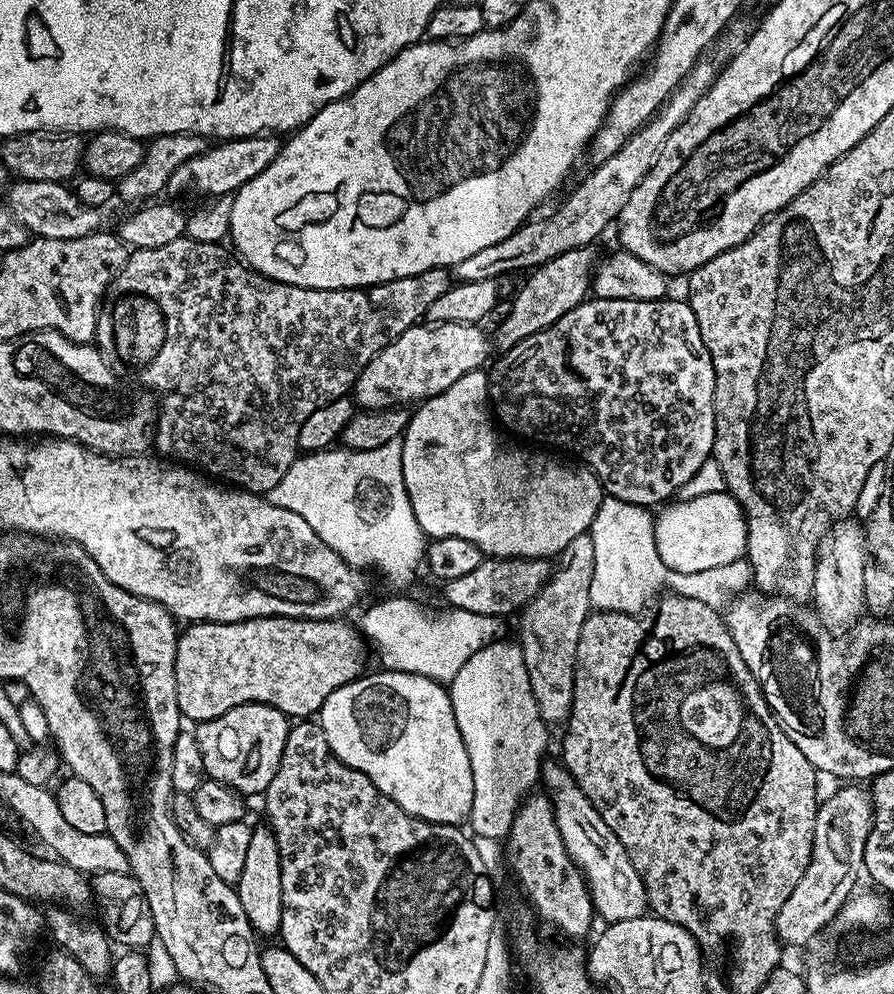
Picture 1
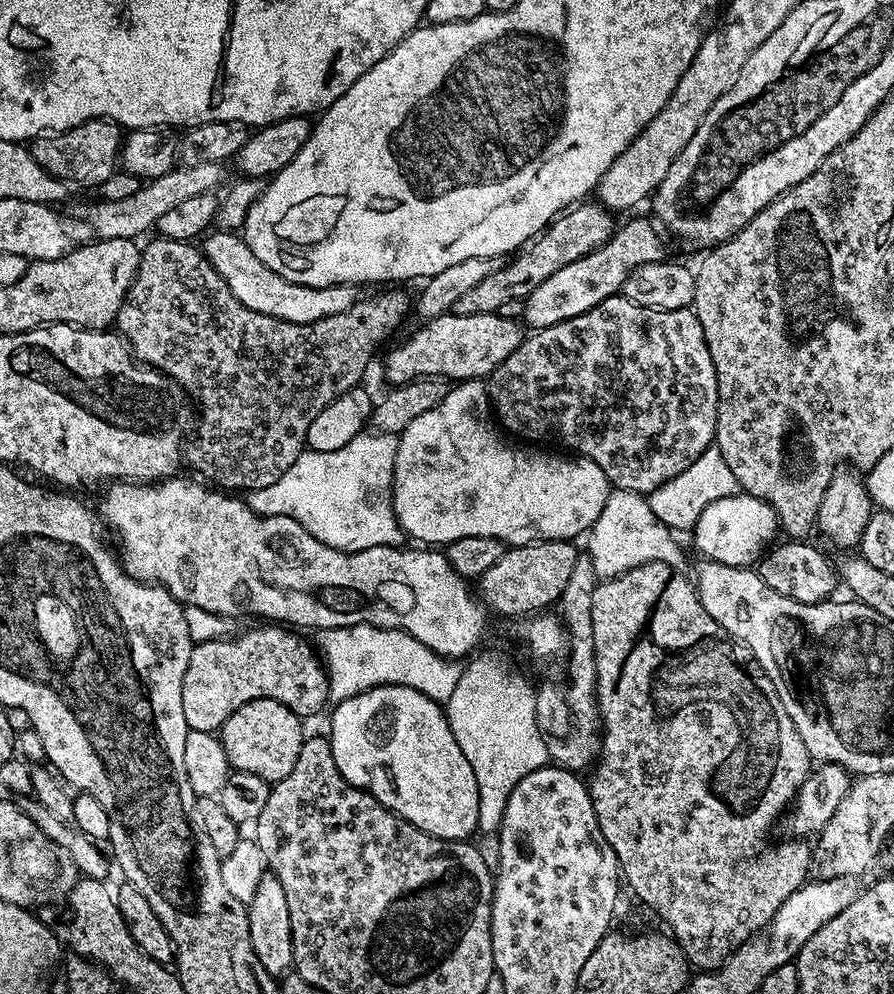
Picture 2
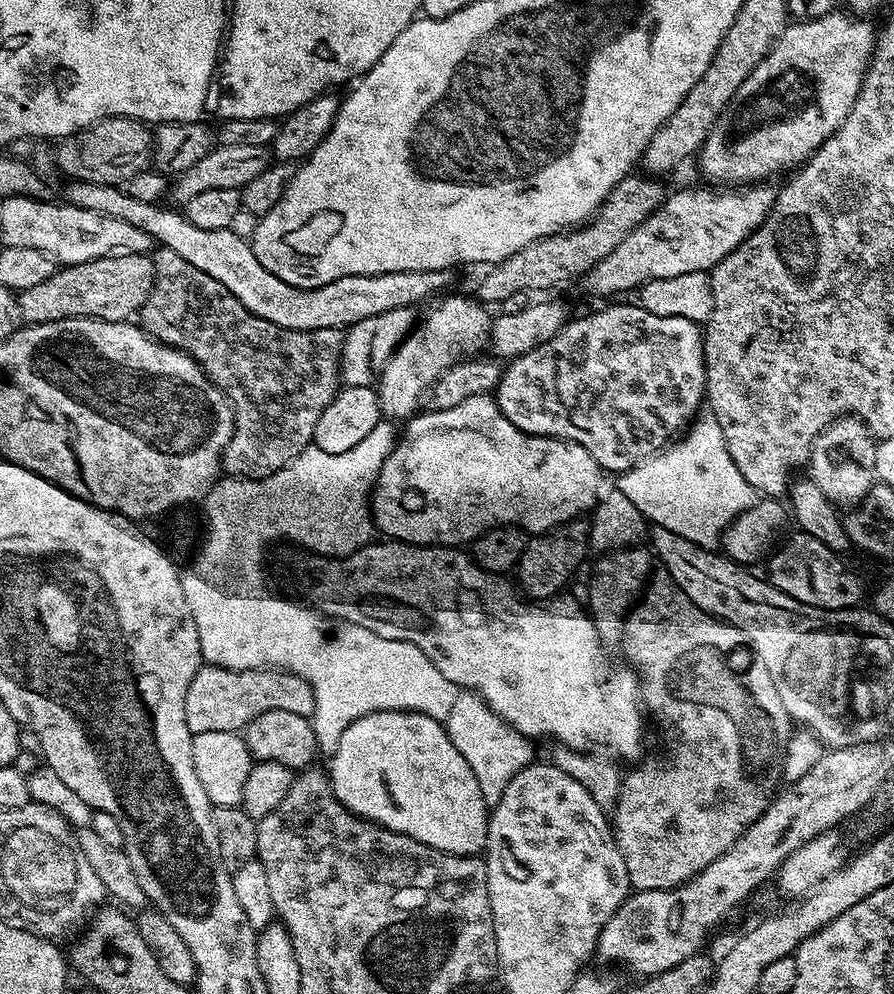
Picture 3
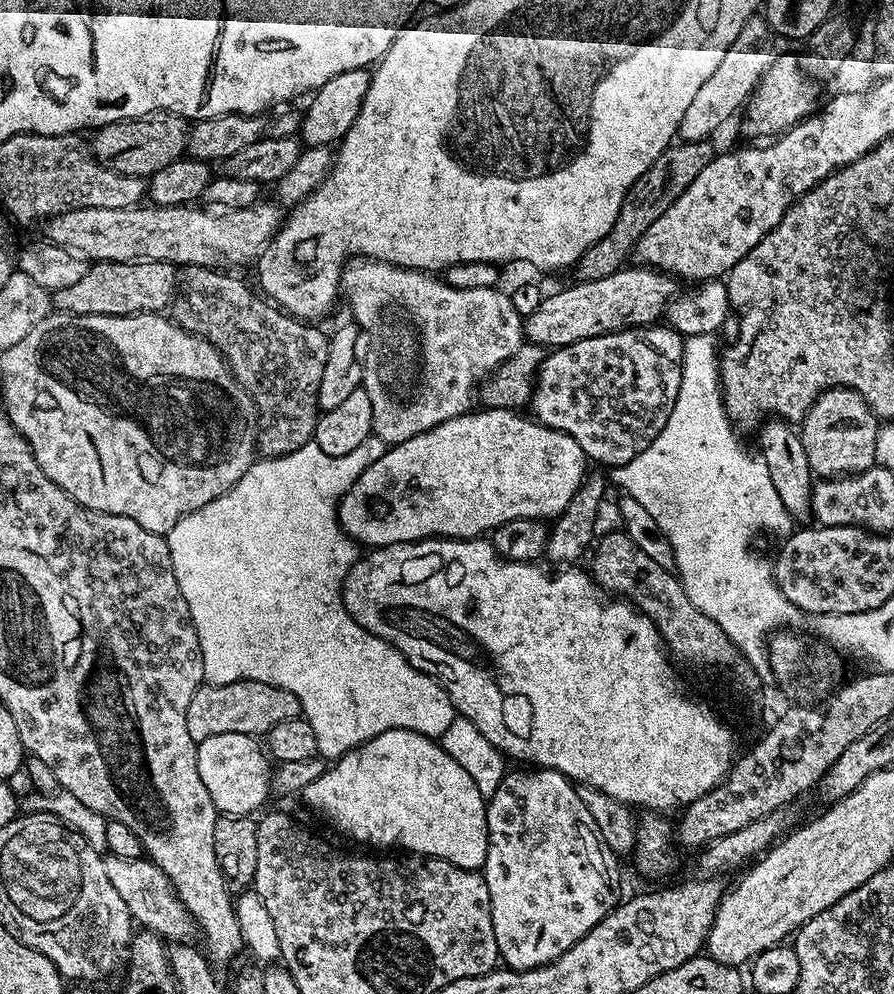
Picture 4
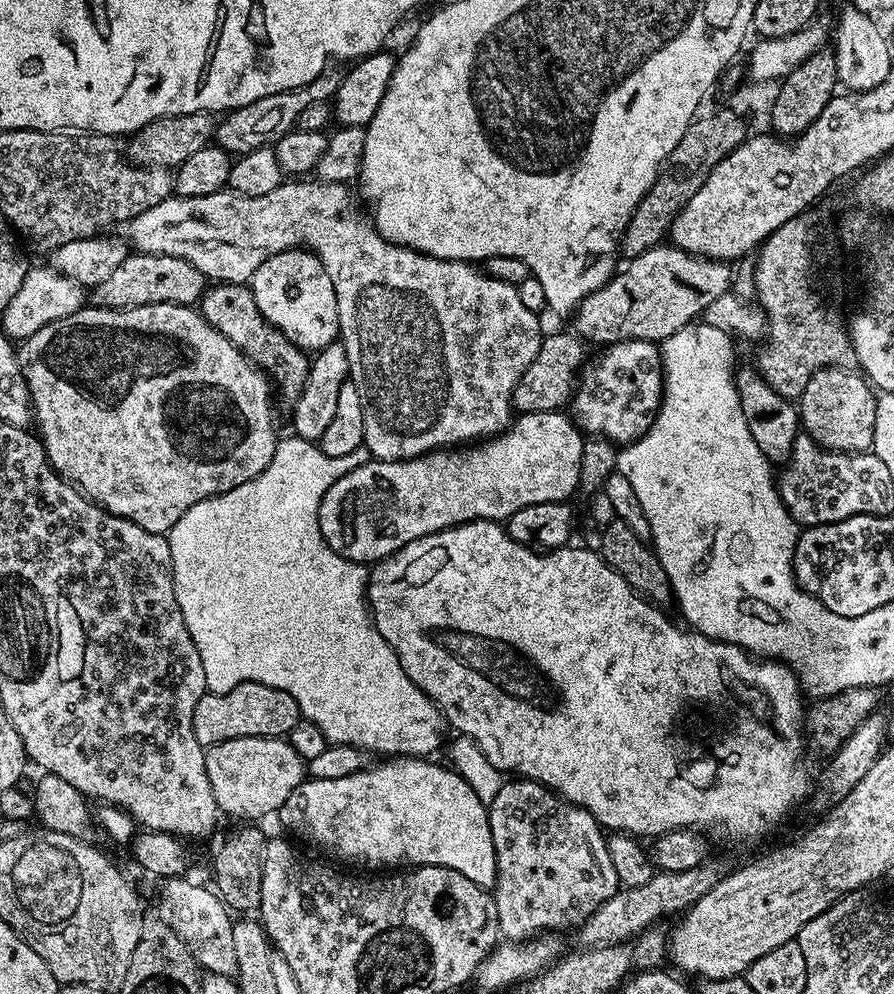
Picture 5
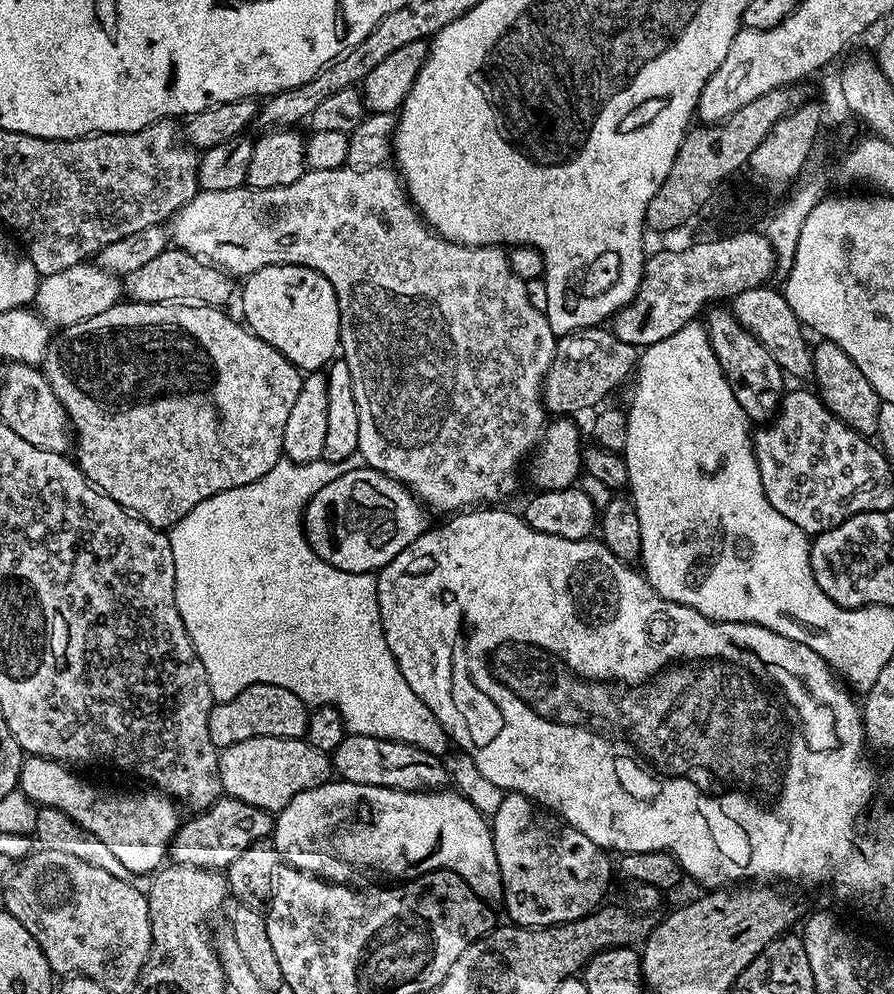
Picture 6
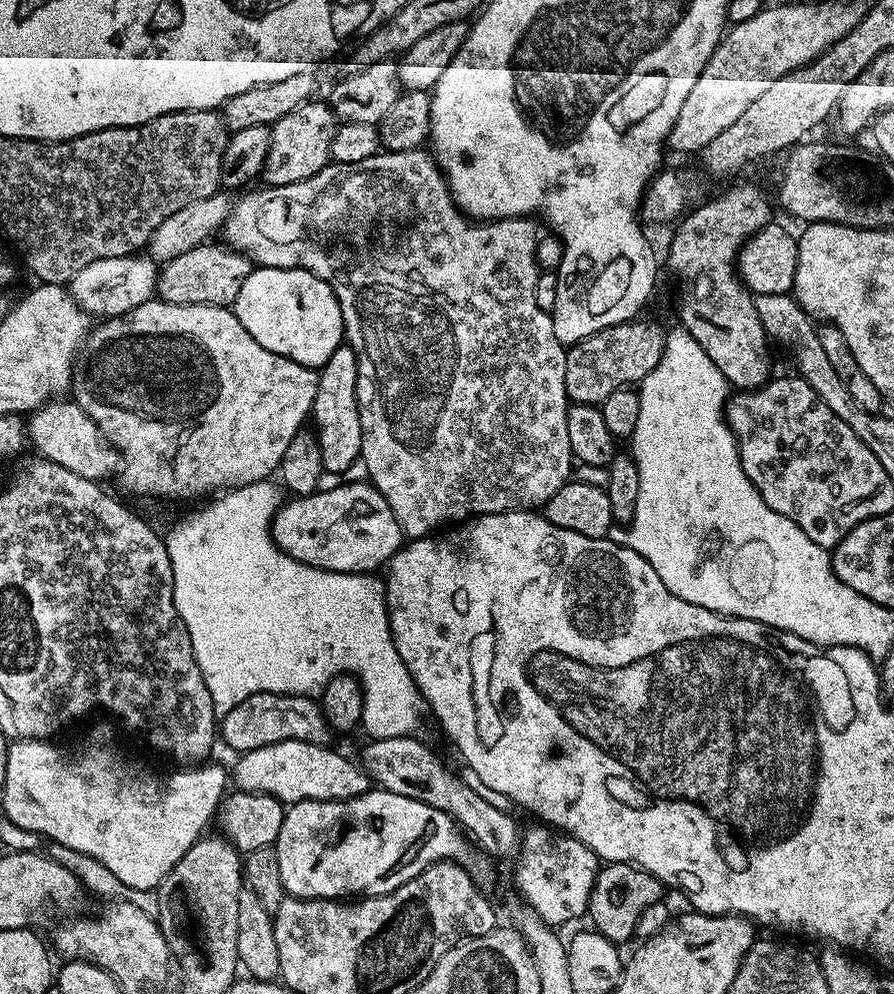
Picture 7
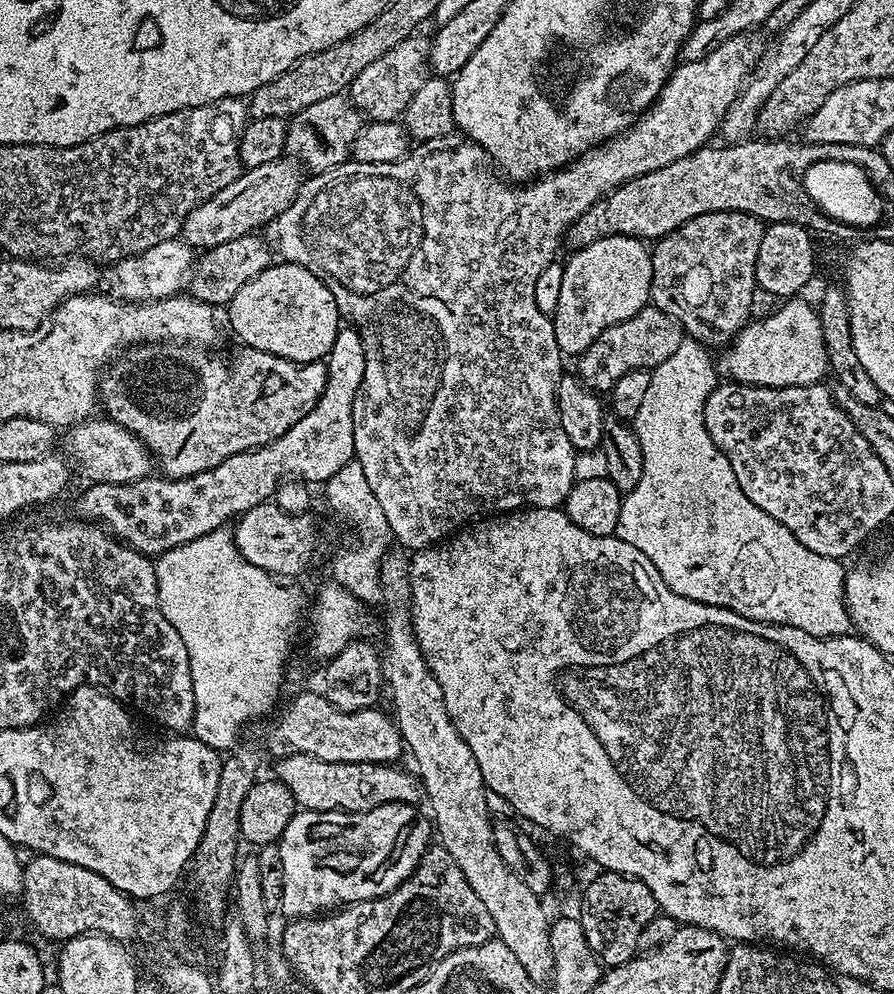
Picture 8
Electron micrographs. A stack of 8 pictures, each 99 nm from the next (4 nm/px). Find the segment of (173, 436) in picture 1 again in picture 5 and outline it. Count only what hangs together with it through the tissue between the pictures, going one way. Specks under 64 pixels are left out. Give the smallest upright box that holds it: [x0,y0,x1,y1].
[198,282,310,402]

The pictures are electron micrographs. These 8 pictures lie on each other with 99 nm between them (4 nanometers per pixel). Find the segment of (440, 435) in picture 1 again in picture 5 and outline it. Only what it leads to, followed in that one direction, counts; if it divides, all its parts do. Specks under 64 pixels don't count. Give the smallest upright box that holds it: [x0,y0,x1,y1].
[320,411,584,566]

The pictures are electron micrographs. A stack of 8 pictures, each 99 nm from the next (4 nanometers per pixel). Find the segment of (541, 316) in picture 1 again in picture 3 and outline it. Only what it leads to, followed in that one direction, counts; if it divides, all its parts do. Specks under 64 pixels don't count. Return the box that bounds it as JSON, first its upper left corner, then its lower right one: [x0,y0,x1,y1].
[582,184,777,298]

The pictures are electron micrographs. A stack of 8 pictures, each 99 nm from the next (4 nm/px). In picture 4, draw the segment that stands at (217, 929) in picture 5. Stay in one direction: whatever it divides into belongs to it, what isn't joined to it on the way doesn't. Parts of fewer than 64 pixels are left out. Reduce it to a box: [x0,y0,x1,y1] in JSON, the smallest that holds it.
[104,854,198,944]

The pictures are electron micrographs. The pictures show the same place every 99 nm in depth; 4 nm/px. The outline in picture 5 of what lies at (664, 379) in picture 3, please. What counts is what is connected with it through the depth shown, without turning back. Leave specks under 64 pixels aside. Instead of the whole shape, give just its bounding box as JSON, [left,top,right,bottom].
[570,340,664,446]

